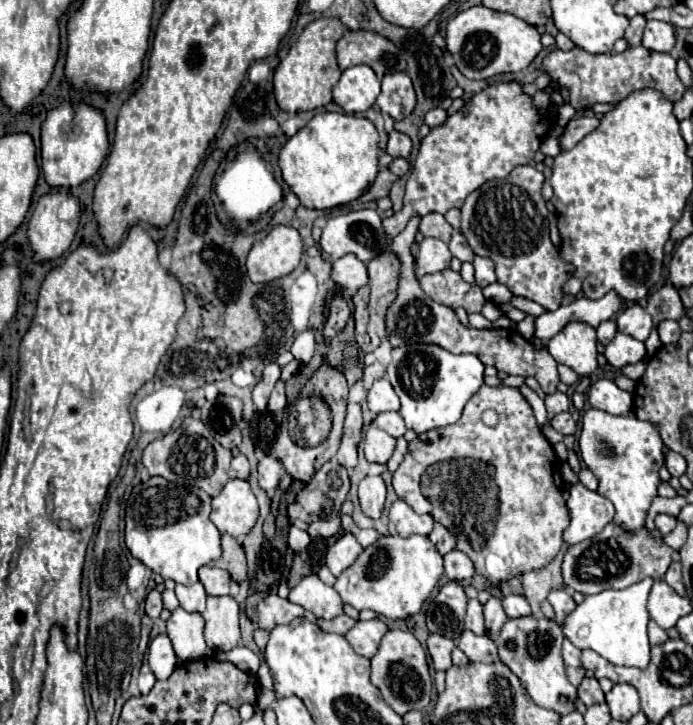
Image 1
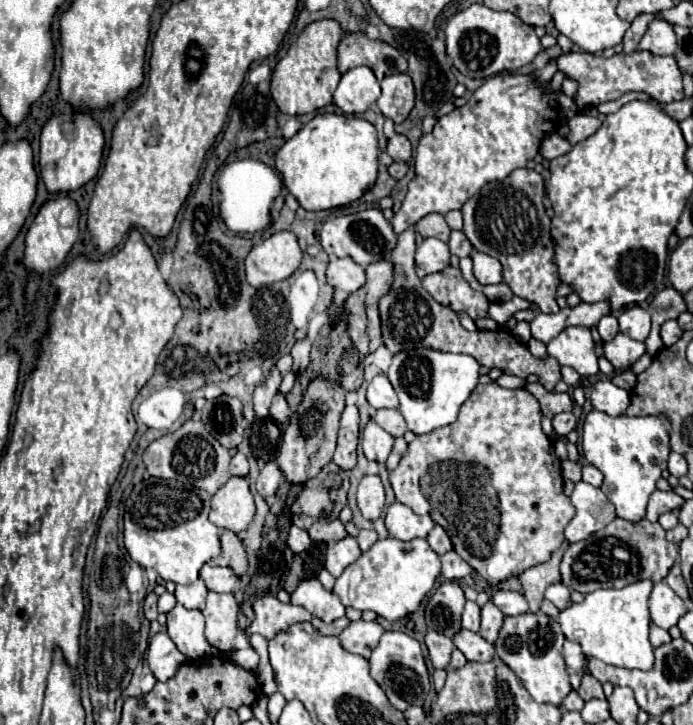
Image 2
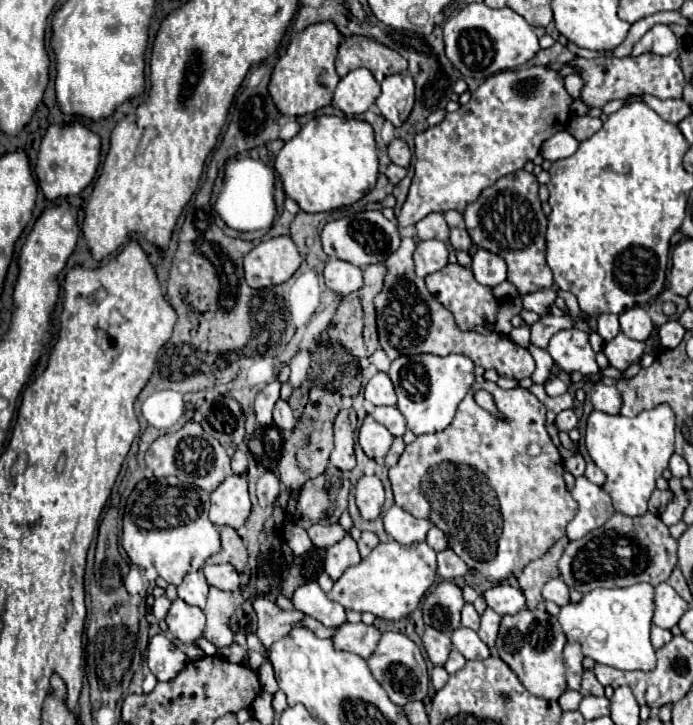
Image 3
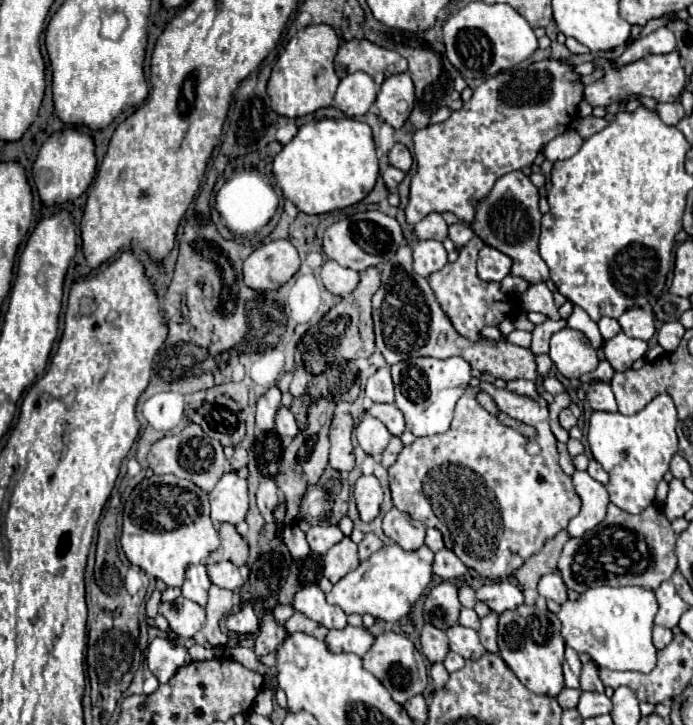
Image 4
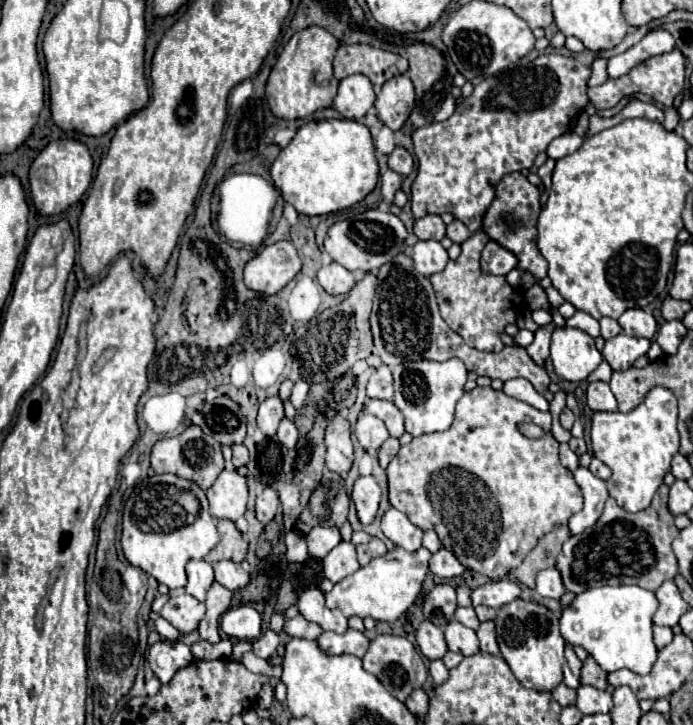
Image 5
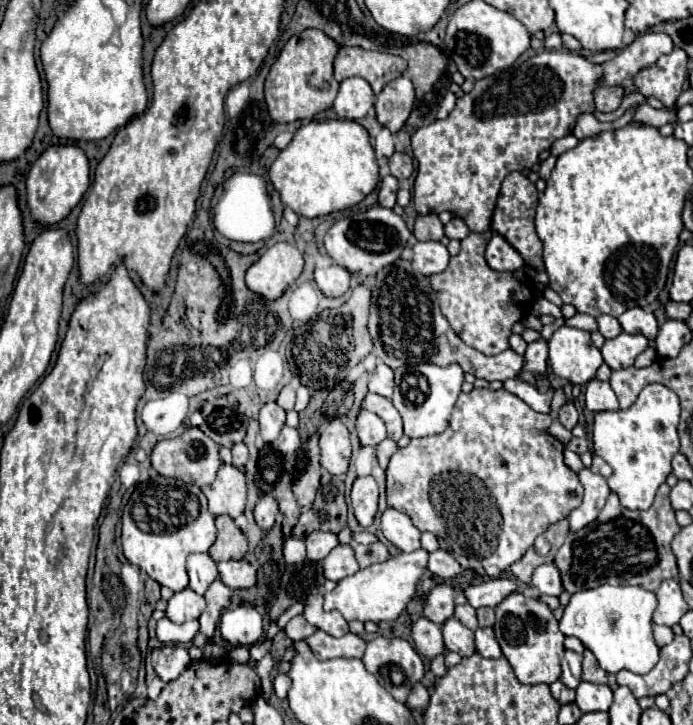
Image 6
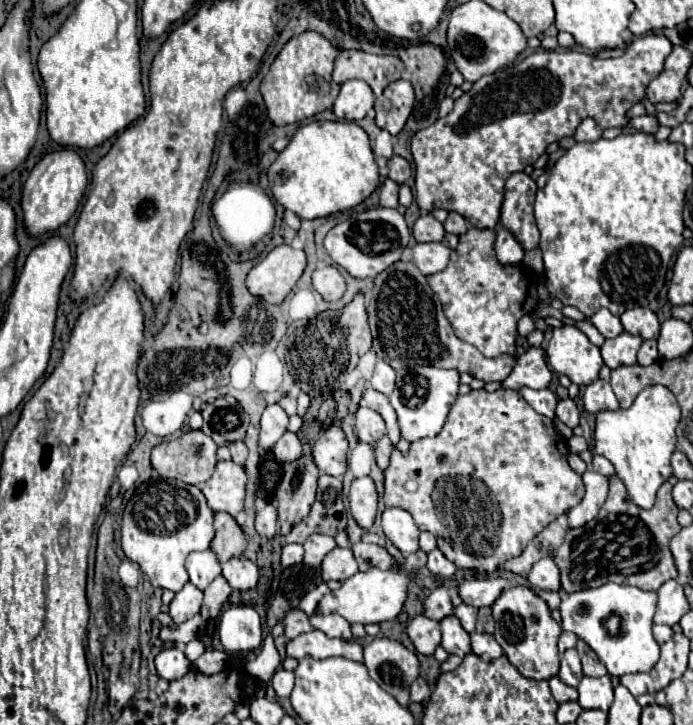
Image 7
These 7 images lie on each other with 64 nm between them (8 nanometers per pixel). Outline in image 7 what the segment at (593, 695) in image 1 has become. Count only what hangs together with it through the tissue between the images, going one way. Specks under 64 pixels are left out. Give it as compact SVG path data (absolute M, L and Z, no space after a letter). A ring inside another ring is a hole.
M578 640L576 650L578 650L580 658L582 658L582 672L584 672L584 676L598 678L598 676L606 676L608 674L608 670L604 668L604 664L598 660L598 656L592 652L592 648L588 648L586 642Z

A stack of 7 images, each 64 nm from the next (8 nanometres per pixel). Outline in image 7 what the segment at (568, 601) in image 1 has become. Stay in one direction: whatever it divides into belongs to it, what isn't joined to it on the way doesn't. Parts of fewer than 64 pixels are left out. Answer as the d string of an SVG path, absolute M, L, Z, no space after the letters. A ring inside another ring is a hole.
M548 556L548 558L542 558L540 562L536 562L528 574L528 582L530 582L530 588L558 592L560 590L560 572L558 572L558 566L554 564L554 560Z

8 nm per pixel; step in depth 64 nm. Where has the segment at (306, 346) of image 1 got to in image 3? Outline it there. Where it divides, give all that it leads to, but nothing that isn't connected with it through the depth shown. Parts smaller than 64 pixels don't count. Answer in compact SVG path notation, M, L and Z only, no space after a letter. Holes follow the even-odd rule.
M308 350L296 352L294 358L290 360L290 368L292 368L290 380L292 380L292 386L294 386L294 388L298 388L298 386L306 380L306 370L308 370L308 366L310 366L310 354L308 354Z

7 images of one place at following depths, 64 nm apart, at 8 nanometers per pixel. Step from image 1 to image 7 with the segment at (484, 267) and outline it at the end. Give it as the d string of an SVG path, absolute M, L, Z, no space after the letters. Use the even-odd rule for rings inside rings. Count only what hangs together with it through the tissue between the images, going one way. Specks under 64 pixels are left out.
M496 228L494 252L496 252L496 260L500 260L500 264L520 264L524 258L524 250L514 240L514 236L504 228L500 232Z

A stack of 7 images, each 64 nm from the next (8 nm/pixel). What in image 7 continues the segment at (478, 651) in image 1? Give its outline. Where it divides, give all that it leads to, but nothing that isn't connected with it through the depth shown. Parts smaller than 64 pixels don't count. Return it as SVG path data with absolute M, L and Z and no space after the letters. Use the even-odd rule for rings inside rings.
M446 616L440 622L440 630L442 630L442 648L448 654L456 654L456 656L464 658L466 654L472 652L470 634L462 628L462 624L456 616Z

